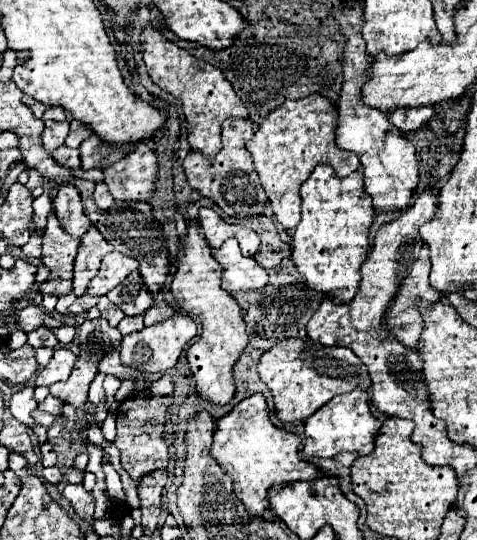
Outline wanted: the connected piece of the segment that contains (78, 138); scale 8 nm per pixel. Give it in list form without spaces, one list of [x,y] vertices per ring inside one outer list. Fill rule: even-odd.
[[[72,120],[70,122],[70,134],[66,136],[66,146],[78,148],[90,134],[92,134],[92,130],[88,128],[88,124],[80,124],[80,120]]]

